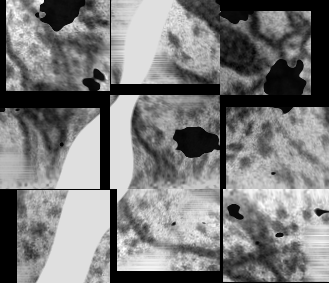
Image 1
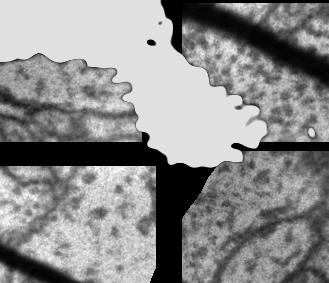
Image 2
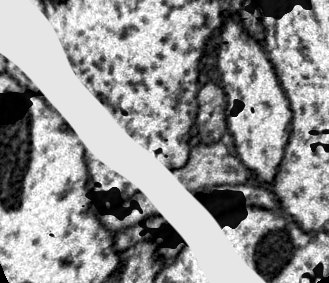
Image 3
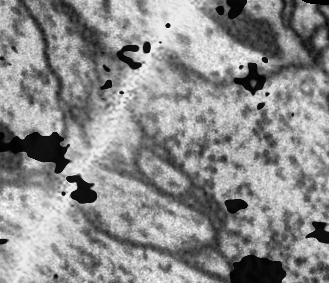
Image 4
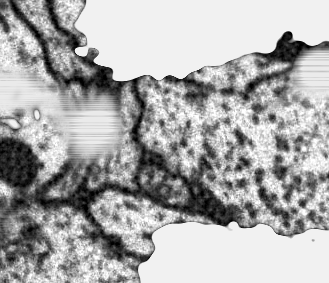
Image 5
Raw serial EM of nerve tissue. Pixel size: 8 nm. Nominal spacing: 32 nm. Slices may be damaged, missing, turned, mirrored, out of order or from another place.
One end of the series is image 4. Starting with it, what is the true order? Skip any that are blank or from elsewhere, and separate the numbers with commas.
4, 1, 3, 5, 2

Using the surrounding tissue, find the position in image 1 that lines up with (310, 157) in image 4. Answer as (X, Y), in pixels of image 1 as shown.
(319, 171)

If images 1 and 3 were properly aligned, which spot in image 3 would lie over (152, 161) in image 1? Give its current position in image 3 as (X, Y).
(195, 153)

